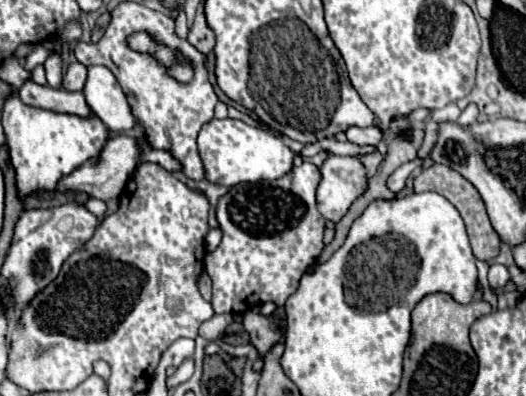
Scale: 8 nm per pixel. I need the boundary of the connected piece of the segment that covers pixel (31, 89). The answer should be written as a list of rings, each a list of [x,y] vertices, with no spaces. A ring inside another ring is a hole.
[[[27,79],[17,93],[23,103],[33,105],[33,107],[51,109],[57,113],[75,113],[82,117],[91,114],[85,95],[81,91],[77,91],[77,93],[59,91],[59,89],[51,89],[49,85],[39,85],[33,79]]]

